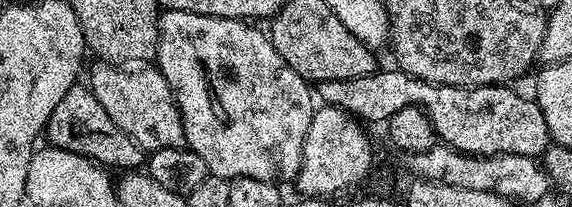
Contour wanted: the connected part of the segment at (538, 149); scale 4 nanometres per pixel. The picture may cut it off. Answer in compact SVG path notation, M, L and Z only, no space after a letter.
M397 67L383 69L358 79L326 79L315 86L315 96L323 104L343 109L364 123L387 123L404 107L419 105L443 144L460 153L469 153L472 157L526 155L539 158L553 144L546 119L535 100L531 96L523 97L515 93L507 84L476 88L432 85L411 77Z

